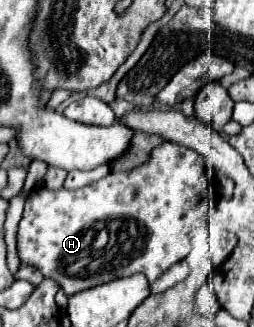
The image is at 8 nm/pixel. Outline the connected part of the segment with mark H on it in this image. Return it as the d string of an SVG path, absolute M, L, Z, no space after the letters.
M164 141L150 151L146 163L132 171L110 173L92 185L72 191L64 187L52 191L36 185L26 197L24 215L18 225L18 257L22 263L42 271L44 277L54 279L68 297L134 273L144 273L152 283L190 253L192 227L207 225L208 209L210 181L204 157L194 149L184 149L184 145Z

